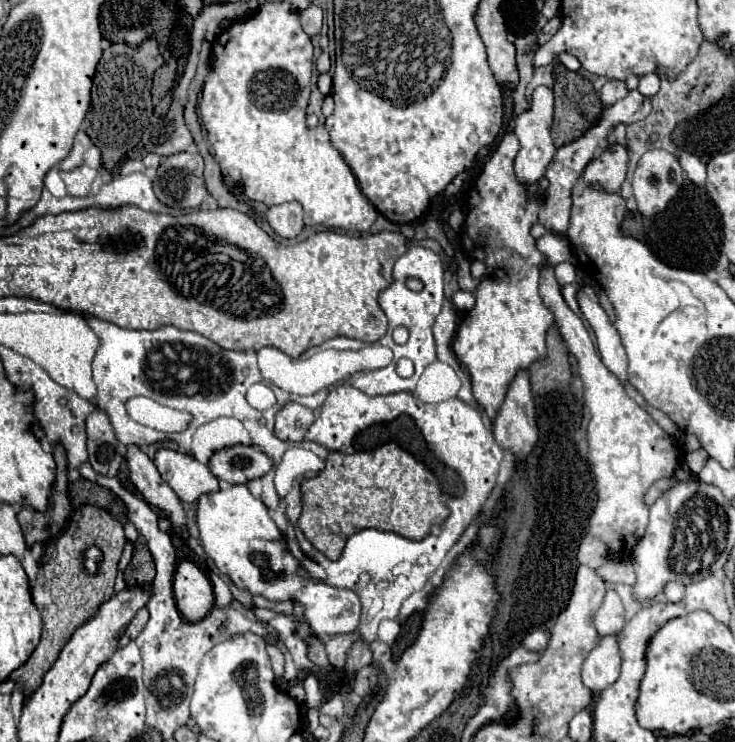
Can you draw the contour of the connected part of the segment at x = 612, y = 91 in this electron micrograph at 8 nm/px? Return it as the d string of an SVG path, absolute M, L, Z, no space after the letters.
M607 80L603 84L603 88L601 88L601 102L605 106L611 106L611 104L619 102L625 94L627 94L625 82L621 82L621 80Z

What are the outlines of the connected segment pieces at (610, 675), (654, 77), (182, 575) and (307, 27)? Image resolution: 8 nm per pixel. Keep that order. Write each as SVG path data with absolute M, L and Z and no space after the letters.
M605 636L583 662L581 678L589 690L599 694L617 680L619 670L621 670L621 656L617 648L617 636Z
M645 74L645 76L641 76L641 78L639 78L639 88L637 88L637 90L639 90L643 96L651 98L651 96L655 96L655 94L657 94L659 86L661 86L659 74Z
M181 560L181 564L177 566L173 592L179 612L187 620L201 620L201 616L207 616L209 608L213 608L215 604L213 586L207 574L189 560Z
M311 4L309 8L305 8L301 12L301 26L305 30L307 36L315 36L321 32L321 24L323 24L323 10L315 4Z

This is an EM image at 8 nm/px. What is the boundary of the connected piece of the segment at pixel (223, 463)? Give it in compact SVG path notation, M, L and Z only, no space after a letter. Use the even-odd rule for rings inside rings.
M229 446L217 450L209 460L209 470L227 484L245 484L269 472L273 462L253 446Z

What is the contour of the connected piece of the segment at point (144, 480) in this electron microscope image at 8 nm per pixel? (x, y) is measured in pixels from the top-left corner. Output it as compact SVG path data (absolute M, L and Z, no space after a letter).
M135 444L127 446L127 470L129 470L129 480L137 486L137 490L143 494L143 498L153 504L155 508L163 510L169 514L171 522L177 526L179 534L187 538L187 528L185 528L185 512L181 508L181 500L177 494L165 484L165 480L159 476L153 460Z

